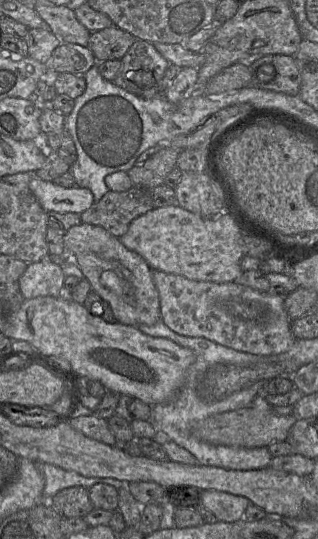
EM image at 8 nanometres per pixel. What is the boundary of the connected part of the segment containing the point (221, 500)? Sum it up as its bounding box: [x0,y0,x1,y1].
[201,490,251,522]

